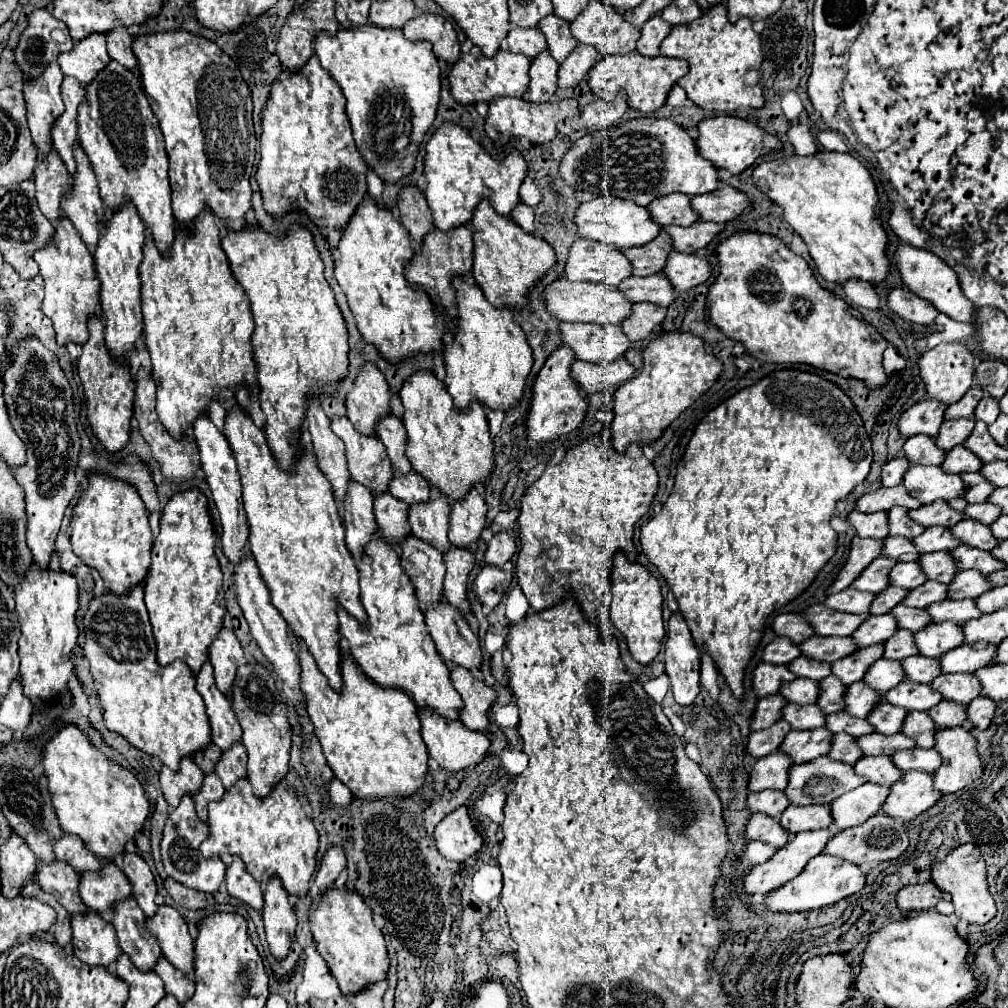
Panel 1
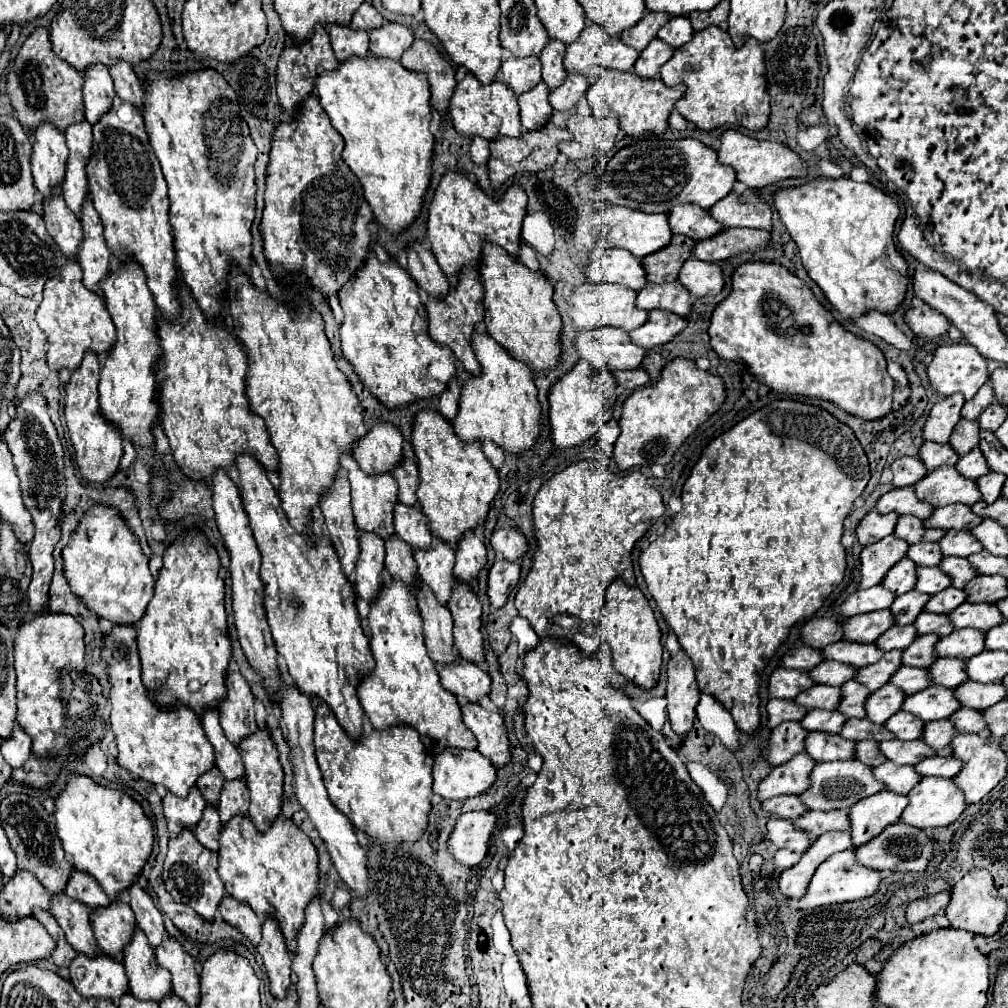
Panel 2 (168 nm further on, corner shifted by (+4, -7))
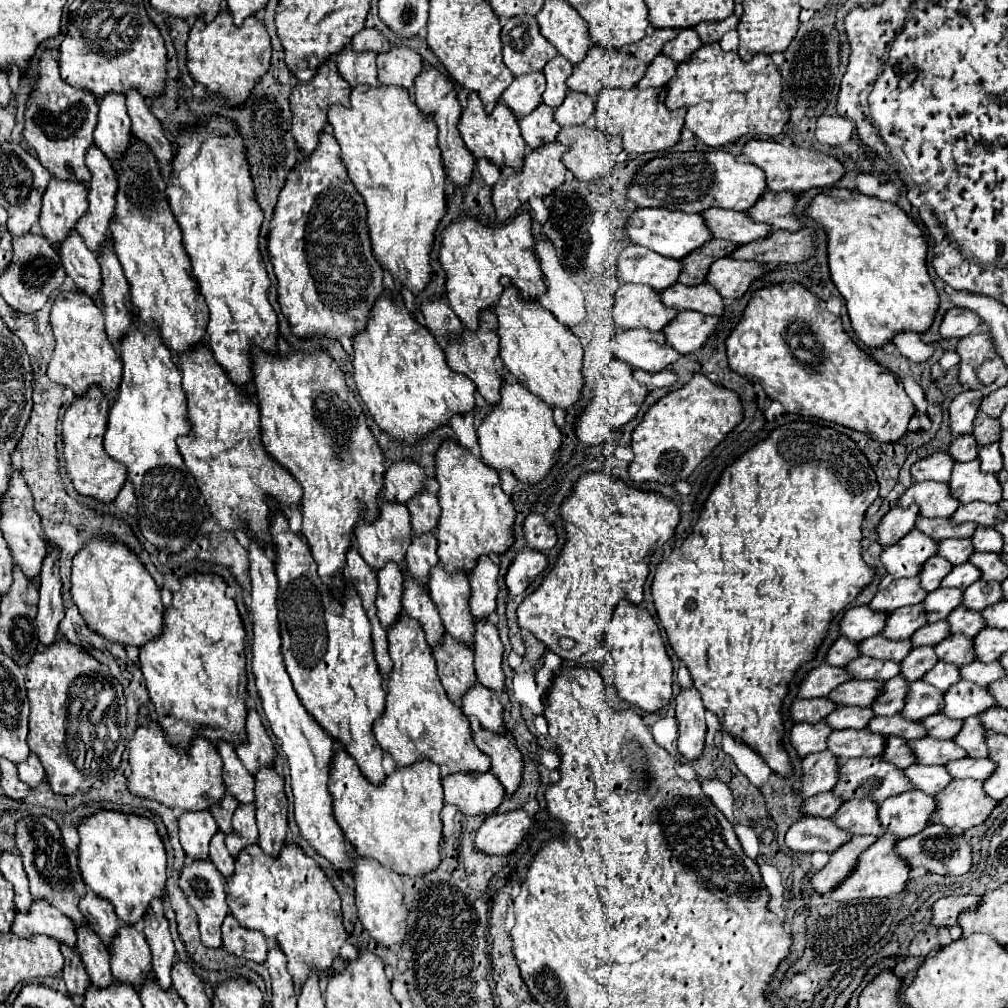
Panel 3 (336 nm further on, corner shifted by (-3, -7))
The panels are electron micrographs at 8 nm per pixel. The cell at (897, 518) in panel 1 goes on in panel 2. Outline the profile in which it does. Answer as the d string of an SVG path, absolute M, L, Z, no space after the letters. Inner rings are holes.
M900 515L894 535L904 539L908 545L912 545L912 543L922 543L922 541L938 541L944 535L944 531L922 527L922 521L914 515Z

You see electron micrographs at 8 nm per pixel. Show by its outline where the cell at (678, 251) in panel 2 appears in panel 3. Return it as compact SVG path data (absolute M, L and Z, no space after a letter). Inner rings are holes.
M723 239L709 241L707 245L703 245L701 249L693 251L691 255L687 255L683 259L683 273L681 273L679 281L685 283L685 285L701 285L701 283L705 283L707 269L715 263L715 259L727 257L735 249L739 249L739 245L731 243L731 241L723 241Z

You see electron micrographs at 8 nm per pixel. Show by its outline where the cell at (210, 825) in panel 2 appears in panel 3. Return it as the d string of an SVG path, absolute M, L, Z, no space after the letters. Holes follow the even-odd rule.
M217 831L217 833L215 833L215 837L211 839L209 859L215 863L217 871L219 871L225 879L229 879L229 877L231 877L231 873L233 873L233 857L229 855L229 851L227 851L227 847L225 847L223 839L225 839L225 835L223 835L221 831Z

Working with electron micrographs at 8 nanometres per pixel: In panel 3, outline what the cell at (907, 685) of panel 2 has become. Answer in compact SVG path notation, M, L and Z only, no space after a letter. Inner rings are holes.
M939 661L925 677L923 677L925 683L941 689L941 691L947 691L951 685L959 683L961 677L959 677L959 667L957 665L947 665L943 661Z

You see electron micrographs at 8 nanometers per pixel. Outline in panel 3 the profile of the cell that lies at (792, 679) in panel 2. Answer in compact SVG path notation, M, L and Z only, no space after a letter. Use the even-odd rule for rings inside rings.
M823 663L821 667L813 669L799 687L799 697L825 697L835 687L845 681L851 681L851 673L845 667L833 667Z

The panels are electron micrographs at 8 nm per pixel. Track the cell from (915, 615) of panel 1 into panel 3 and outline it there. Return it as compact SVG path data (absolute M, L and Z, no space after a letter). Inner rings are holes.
M963 605L957 607L949 617L947 617L949 625L951 625L951 633L965 633L967 637L975 637L975 633L979 633L983 627L987 627L987 623L983 621L981 613L969 611Z

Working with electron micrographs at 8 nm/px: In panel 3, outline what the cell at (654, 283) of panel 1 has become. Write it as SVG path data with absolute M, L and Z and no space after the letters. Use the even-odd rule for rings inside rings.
M677 283L665 289L661 293L661 299L667 307L677 307L681 311L691 309L705 315L721 315L725 311L723 297L709 283L703 283L699 287L687 287L683 283Z

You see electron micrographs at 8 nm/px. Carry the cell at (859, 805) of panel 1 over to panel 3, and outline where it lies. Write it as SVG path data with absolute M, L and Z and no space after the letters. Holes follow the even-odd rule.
M907 791L889 797L879 807L881 825L887 833L895 833L901 839L921 833L931 823L931 813L935 813L935 797L923 791Z

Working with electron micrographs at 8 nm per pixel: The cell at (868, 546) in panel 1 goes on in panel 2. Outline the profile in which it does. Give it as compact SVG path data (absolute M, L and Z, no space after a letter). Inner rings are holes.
M888 535L880 541L876 541L874 545L868 545L862 549L860 553L860 583L858 583L858 589L868 589L868 587L874 587L878 585L886 571L898 563L908 551L908 543L894 537L894 535Z

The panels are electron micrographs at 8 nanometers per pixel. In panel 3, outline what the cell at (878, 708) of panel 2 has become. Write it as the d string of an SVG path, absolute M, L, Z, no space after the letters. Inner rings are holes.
M913 681L907 695L905 709L901 711L907 719L919 721L921 717L935 715L943 709L943 691L927 685L925 681Z

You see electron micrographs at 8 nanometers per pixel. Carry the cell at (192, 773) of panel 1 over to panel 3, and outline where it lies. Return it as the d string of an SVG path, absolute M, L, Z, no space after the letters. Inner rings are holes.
M183 813L179 819L179 839L185 855L191 859L207 859L209 857L209 841L217 833L215 819L211 813Z

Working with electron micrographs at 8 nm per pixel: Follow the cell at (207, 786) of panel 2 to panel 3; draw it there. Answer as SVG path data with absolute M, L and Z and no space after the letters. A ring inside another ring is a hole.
M229 793L223 797L221 803L217 803L217 805L211 807L211 815L215 817L219 829L221 829L225 835L231 833L231 817L233 817L233 811L235 811L237 807L239 807L239 803L237 803L235 797L231 797Z

